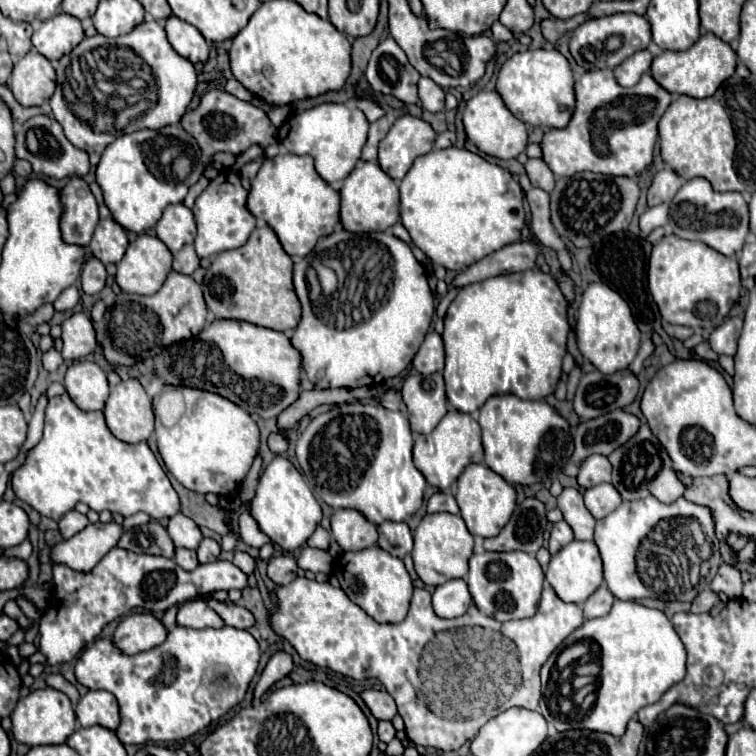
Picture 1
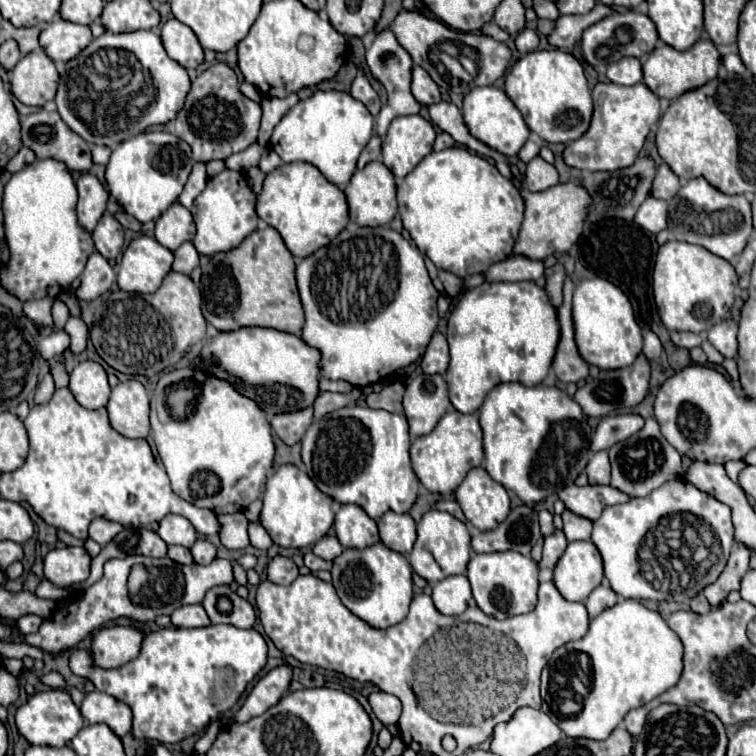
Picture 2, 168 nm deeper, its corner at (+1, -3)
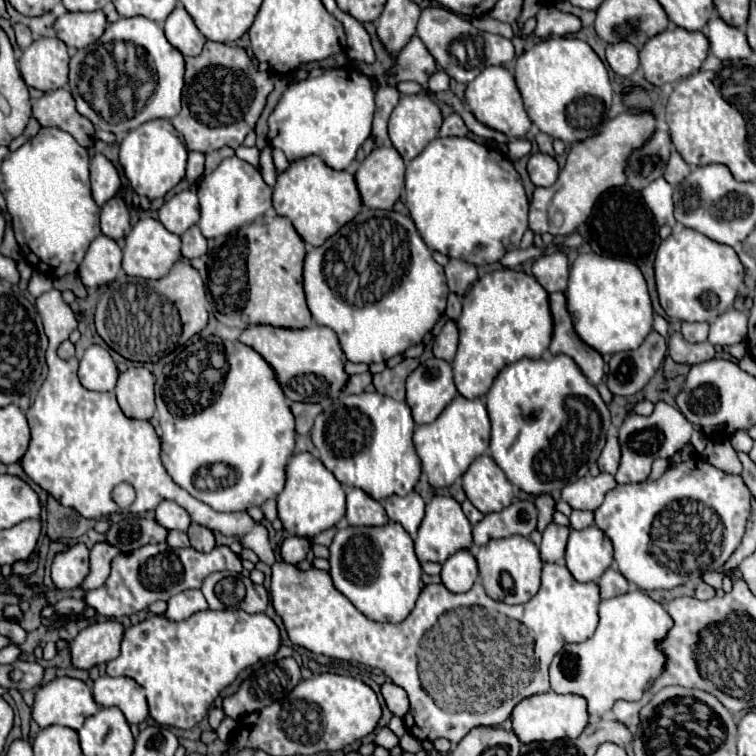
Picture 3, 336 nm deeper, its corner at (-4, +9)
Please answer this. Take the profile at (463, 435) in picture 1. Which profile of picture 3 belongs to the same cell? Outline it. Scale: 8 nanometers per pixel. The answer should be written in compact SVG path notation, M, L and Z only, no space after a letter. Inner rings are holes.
M456 396L432 424L422 424L414 430L414 450L432 486L450 486L468 470L476 456L488 450L488 444L490 420L486 406L480 398L468 400L464 396Z

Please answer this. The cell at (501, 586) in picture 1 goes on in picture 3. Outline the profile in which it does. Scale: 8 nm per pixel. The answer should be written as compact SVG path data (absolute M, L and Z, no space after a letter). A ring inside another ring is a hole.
M524 536L490 540L486 546L478 548L476 562L480 568L482 586L492 600L506 602L506 604L524 604L540 588L540 570L542 570L540 552L538 552L536 544Z

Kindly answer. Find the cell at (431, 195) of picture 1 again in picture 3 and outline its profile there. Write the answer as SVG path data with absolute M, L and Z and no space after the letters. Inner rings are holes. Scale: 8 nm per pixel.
M436 138L410 162L406 168L406 206L416 228L420 228L420 236L432 250L474 266L494 264L506 252L516 250L528 228L528 198L512 162L470 138Z

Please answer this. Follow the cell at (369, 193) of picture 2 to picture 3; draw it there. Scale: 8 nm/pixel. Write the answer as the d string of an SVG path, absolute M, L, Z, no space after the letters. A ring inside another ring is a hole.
M378 146L356 172L356 184L364 206L392 210L404 186L404 162L396 148Z

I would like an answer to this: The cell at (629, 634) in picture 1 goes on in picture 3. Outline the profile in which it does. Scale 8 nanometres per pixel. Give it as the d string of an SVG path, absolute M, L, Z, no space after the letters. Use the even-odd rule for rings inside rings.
M640 590L608 598L600 602L600 624L592 638L582 644L566 644L564 652L576 656L576 668L564 672L560 656L550 666L550 684L558 694L580 694L588 700L590 716L608 712L616 700L640 700L642 694L662 674L666 656L656 648L656 642L672 628L672 618L662 604Z

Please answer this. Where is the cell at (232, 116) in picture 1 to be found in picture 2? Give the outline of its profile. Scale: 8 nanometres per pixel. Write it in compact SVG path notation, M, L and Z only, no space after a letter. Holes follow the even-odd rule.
M213 64L191 84L185 106L175 120L175 136L193 148L197 162L225 160L235 152L245 150L257 140L261 120L261 106L239 92L237 76L227 64Z

